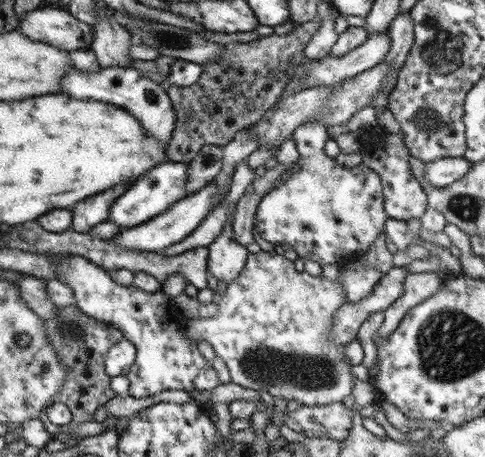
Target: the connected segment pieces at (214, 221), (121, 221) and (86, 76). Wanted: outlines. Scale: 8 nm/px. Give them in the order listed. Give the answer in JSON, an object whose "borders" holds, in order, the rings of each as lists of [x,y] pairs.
{"borders":[[[[221,201],[221,204],[215,210],[209,211],[209,214],[195,227],[195,230],[186,236],[181,242],[171,244],[158,253],[164,256],[173,256],[182,252],[197,248],[206,247],[219,234],[225,221],[230,216],[229,204]]],[[[169,160],[159,163],[150,168],[113,201],[105,221],[112,222],[120,226],[121,229],[128,229],[153,218],[156,214],[167,210],[177,200],[181,200],[187,179],[188,164]]],[[[135,68],[117,70],[99,70],[97,72],[81,72],[75,70],[66,72],[60,82],[60,92],[78,99],[99,100],[105,104],[115,104],[135,117],[139,124],[146,128],[148,136],[154,136],[160,143],[168,144],[174,121],[171,101],[167,98],[166,91],[157,83],[142,77]]]]}

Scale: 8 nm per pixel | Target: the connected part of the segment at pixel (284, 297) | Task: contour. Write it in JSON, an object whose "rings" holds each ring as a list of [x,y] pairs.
{"rings":[[[260,250],[257,253],[249,253],[246,256],[243,268],[239,271],[239,274],[227,284],[223,295],[219,297],[217,304],[218,311],[215,316],[211,318],[197,317],[197,319],[189,319],[178,331],[181,331],[188,339],[194,340],[195,342],[200,338],[206,340],[211,345],[216,356],[221,358],[225,363],[230,381],[233,384],[238,384],[243,388],[249,388],[258,392],[269,392],[271,397],[282,398],[286,401],[294,400],[297,401],[299,405],[304,406],[324,406],[325,404],[342,402],[349,396],[353,386],[353,380],[351,379],[352,373],[350,372],[351,366],[349,365],[347,357],[343,355],[343,350],[340,349],[341,346],[344,349],[344,345],[335,344],[331,338],[329,338],[328,330],[331,328],[332,318],[337,312],[337,309],[341,308],[341,305],[346,302],[344,293],[340,274],[335,280],[329,280],[323,277],[323,275],[312,276],[306,271],[296,272],[295,269],[293,269],[293,263],[285,259],[283,255],[278,255],[277,253],[269,254]]]}

